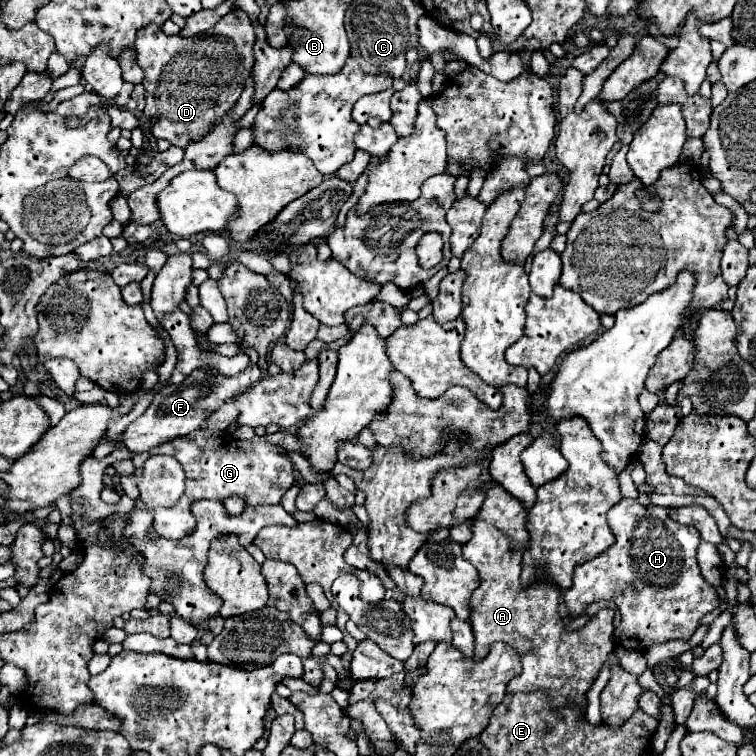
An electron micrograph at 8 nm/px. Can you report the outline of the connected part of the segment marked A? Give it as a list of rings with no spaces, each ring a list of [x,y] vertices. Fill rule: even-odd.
[[[492,482],[486,484],[486,500],[480,508],[480,512],[472,520],[472,540],[464,544],[462,552],[468,562],[474,564],[474,568],[480,574],[480,586],[474,590],[472,600],[470,600],[470,624],[472,632],[476,636],[476,652],[474,658],[482,660],[494,642],[504,642],[510,644],[512,648],[518,650],[520,662],[522,662],[522,672],[516,675],[508,684],[508,694],[514,692],[536,692],[544,690],[552,698],[552,710],[560,710],[568,706],[570,702],[586,708],[586,692],[598,678],[608,654],[614,650],[614,640],[612,640],[612,616],[614,612],[610,608],[600,610],[596,616],[590,618],[590,622],[576,632],[566,632],[564,624],[560,624],[560,614],[558,614],[558,604],[562,592],[556,586],[550,586],[548,582],[540,582],[528,588],[520,586],[520,572],[522,572],[522,552],[520,547],[524,547],[529,541],[529,534],[526,528],[526,519],[522,519],[522,504],[514,500],[502,486],[496,486]]]

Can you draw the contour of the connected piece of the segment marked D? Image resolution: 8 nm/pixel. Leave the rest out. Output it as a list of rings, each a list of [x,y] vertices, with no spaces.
[[[238,8],[226,14],[216,26],[190,38],[180,34],[168,36],[154,24],[138,30],[134,48],[136,62],[144,70],[144,116],[150,120],[152,134],[182,150],[202,138],[202,134],[206,134],[222,114],[234,108],[240,98],[254,64],[252,46],[254,28],[248,14]]]

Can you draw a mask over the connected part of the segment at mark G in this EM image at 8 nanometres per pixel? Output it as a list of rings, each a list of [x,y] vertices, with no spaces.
[[[196,430],[186,438],[174,438],[174,442],[166,442],[166,446],[156,446],[154,450],[132,454],[134,468],[140,470],[146,458],[152,454],[168,454],[178,458],[186,474],[186,490],[182,498],[172,508],[160,508],[154,512],[154,532],[164,538],[178,540],[194,530],[196,520],[190,512],[190,504],[194,500],[226,500],[230,496],[244,498],[250,506],[258,504],[280,504],[284,492],[294,484],[294,468],[290,456],[280,452],[278,446],[266,444],[260,436],[252,440],[238,440],[232,436],[210,436],[206,430]]]

